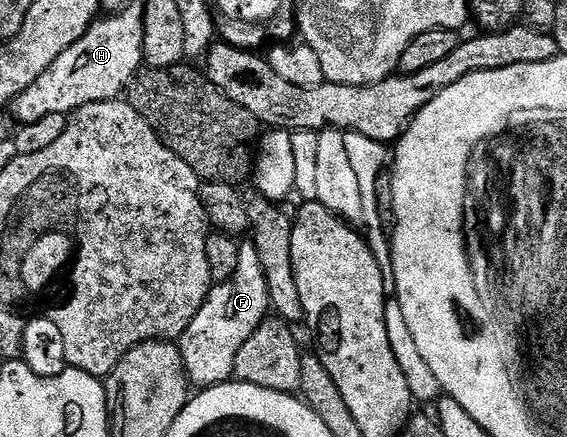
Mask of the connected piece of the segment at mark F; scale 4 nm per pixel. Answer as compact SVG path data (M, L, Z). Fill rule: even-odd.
M251 241L241 242L238 269L234 271L234 277L213 286L208 300L204 302L202 309L198 309L194 321L190 321L186 333L178 340L189 380L200 389L229 382L235 376L242 345L246 345L246 341L250 341L252 334L269 318L271 306L266 273L262 273L258 249Z

